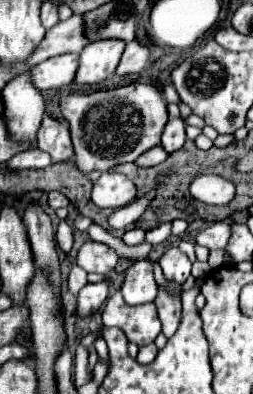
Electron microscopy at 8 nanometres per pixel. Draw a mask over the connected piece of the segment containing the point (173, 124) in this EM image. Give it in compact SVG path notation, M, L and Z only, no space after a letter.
M174 118L168 120L164 132L162 132L162 148L172 154L176 150L180 150L186 142L186 132L184 132L184 120L182 118Z

